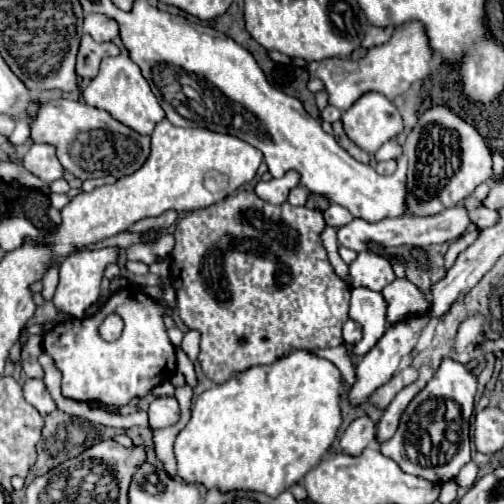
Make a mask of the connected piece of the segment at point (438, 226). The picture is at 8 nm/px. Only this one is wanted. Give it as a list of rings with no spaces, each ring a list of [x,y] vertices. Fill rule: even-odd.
[[[454,206],[442,210],[436,216],[414,218],[414,216],[400,216],[400,218],[384,218],[380,222],[364,222],[362,218],[354,218],[350,224],[338,228],[338,244],[350,250],[374,250],[376,248],[396,248],[396,246],[430,246],[430,244],[444,244],[458,240],[470,226],[466,206]]]

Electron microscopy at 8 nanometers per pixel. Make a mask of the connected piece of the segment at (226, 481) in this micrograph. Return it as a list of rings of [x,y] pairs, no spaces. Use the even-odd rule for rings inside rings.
[[[292,350],[270,366],[250,366],[244,372],[234,374],[228,382],[204,390],[194,406],[190,422],[180,430],[174,442],[178,476],[190,484],[202,484],[206,488],[218,486],[220,490],[256,490],[268,496],[278,496],[290,484],[300,482],[308,470],[314,470],[322,456],[336,440],[336,432],[342,424],[340,370],[316,356],[312,350]]]

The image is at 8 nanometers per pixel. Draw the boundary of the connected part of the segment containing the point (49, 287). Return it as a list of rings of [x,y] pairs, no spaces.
[[[50,268],[48,272],[46,272],[46,276],[44,276],[44,280],[42,280],[42,284],[44,284],[44,298],[46,300],[52,300],[52,296],[54,296],[54,292],[56,292],[56,282],[58,282],[58,270],[56,268]]]

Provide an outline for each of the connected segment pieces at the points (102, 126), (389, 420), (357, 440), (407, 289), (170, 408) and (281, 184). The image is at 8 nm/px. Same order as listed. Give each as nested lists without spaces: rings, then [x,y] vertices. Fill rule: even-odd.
[[[52,98],[40,104],[36,116],[30,120],[30,138],[32,142],[56,146],[56,156],[62,166],[80,180],[108,174],[116,178],[128,176],[136,172],[150,154],[150,136],[126,128],[104,110],[68,98]]]
[[[408,384],[406,388],[402,388],[402,392],[396,394],[396,398],[390,402],[390,406],[384,410],[380,422],[378,422],[378,442],[384,442],[388,438],[392,438],[392,434],[398,428],[398,420],[404,412],[404,408],[410,404],[410,400],[420,392],[420,388],[414,384]]]
[[[360,416],[360,418],[350,422],[350,426],[346,428],[340,444],[342,444],[346,454],[360,454],[374,438],[376,438],[376,430],[374,430],[372,418]]]
[[[394,278],[394,282],[384,288],[384,296],[388,302],[390,324],[402,320],[408,314],[428,310],[428,300],[424,298],[424,294],[406,278]]]
[[[174,396],[156,398],[148,408],[148,420],[152,428],[168,428],[180,420],[180,406]]]
[[[296,170],[286,172],[282,178],[278,180],[268,180],[268,182],[258,182],[256,184],[256,194],[258,198],[270,202],[270,204],[282,204],[288,200],[290,190],[294,190],[296,186],[300,186],[300,174]]]

